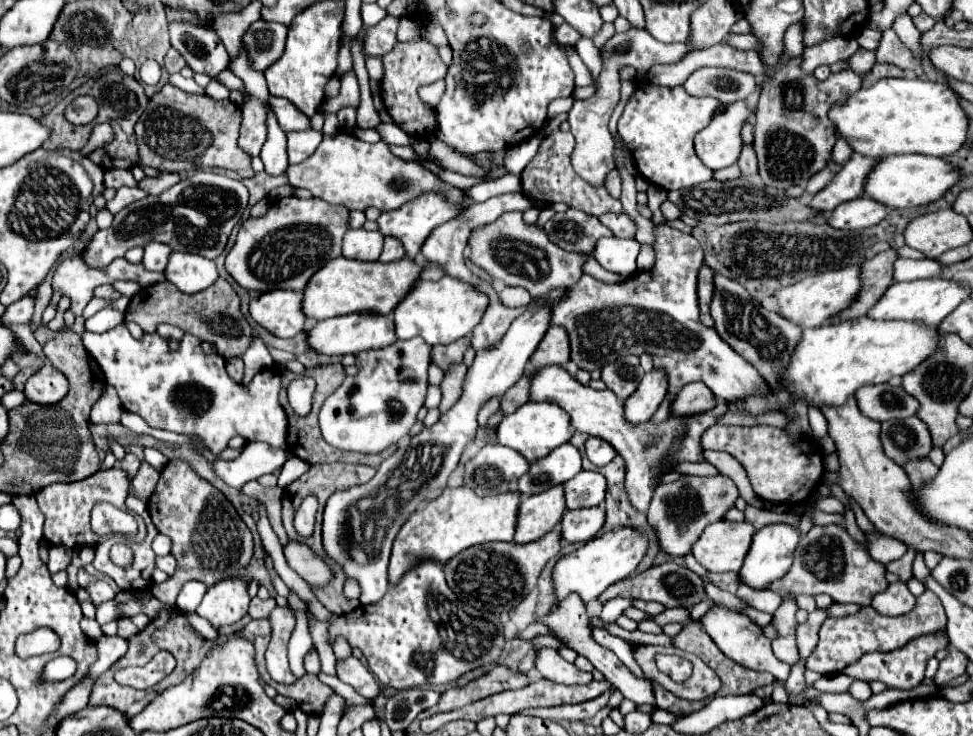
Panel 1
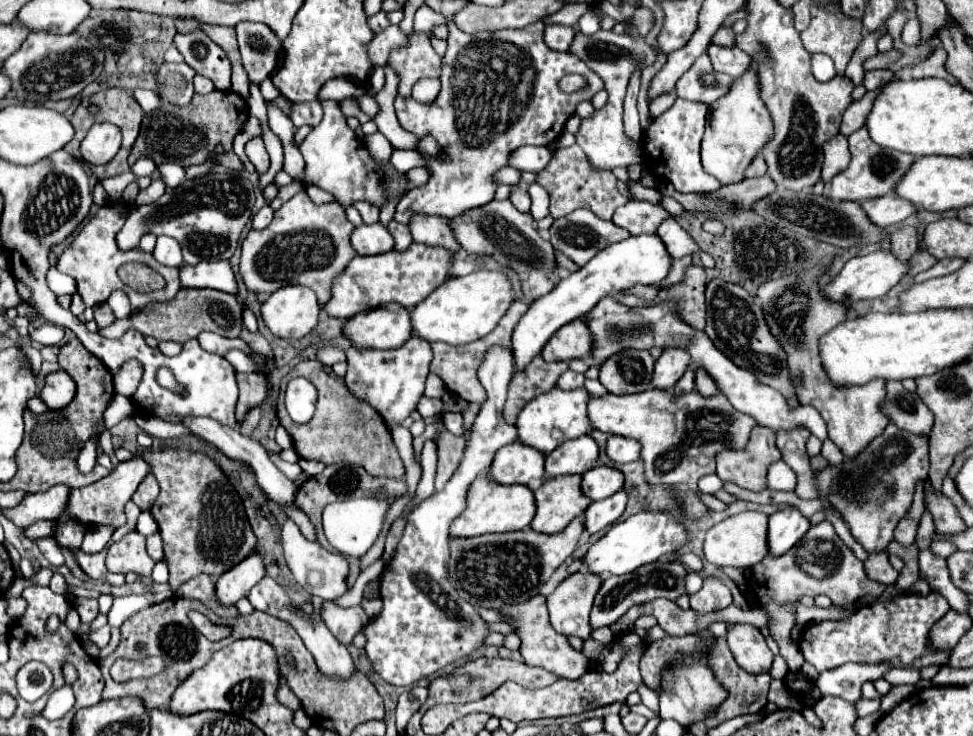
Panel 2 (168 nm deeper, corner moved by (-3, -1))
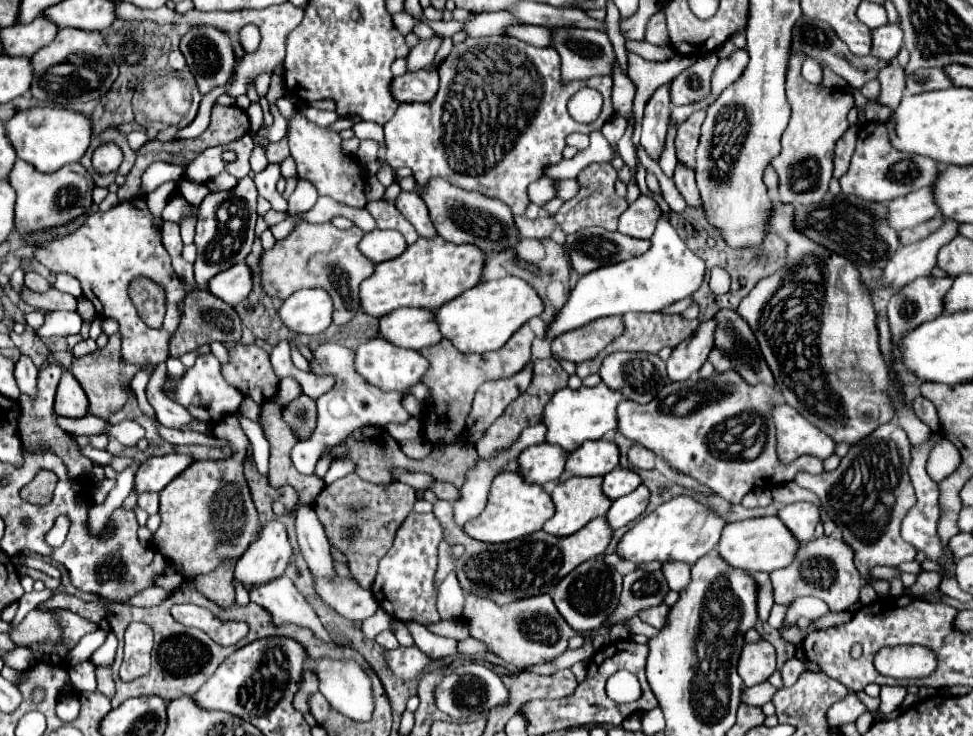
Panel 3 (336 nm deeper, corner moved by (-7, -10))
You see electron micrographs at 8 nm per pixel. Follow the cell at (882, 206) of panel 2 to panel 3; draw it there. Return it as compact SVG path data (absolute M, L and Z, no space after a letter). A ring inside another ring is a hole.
M922 187L914 193L908 193L906 197L898 197L890 201L890 225L896 231L902 231L906 227L920 225L928 219L938 215L938 205L934 203L934 195L930 187Z

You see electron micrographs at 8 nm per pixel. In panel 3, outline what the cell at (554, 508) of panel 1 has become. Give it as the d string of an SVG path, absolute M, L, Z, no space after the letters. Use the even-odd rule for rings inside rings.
M568 477L552 491L552 501L556 505L556 515L544 523L544 531L560 537L576 533L596 517L604 517L612 505L602 493L602 477Z

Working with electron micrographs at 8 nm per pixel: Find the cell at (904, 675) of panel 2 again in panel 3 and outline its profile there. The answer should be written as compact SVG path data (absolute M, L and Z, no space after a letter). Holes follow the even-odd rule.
M882 685L880 691L880 707L876 713L880 715L890 715L892 711L898 709L898 705L906 697L906 687L892 687L892 685Z

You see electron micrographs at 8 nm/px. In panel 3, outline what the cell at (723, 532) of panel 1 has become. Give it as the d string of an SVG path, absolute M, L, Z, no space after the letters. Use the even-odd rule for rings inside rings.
M756 517L744 519L736 523L728 523L722 531L722 541L718 543L718 555L726 559L736 569L746 569L748 573L754 571L768 571L786 567L794 561L796 551L800 549L800 541L786 529L786 525L778 517Z

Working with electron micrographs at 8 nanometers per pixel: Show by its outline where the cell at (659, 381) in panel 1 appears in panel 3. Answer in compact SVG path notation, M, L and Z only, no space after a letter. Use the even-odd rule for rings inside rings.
M708 319L698 325L694 335L674 347L668 359L668 377L670 381L686 381L706 363L708 353L714 349L714 329L716 321Z

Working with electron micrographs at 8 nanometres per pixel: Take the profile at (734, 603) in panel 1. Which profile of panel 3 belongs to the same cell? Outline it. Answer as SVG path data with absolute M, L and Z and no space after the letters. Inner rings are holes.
M662 563L662 573L672 591L682 591L690 583L690 565L686 563Z

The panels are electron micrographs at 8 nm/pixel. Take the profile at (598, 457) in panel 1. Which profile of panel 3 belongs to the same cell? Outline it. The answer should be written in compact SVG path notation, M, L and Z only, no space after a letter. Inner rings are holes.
M634 445L628 451L628 459L636 469L654 469L656 467L656 455L642 445Z

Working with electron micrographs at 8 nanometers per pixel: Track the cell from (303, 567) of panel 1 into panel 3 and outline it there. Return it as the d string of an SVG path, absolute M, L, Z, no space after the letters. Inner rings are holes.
M314 577L314 583L316 583L318 595L328 605L332 605L336 613L340 613L350 621L366 621L378 609L378 601L374 601L374 595L352 579L344 579L344 577L316 579Z

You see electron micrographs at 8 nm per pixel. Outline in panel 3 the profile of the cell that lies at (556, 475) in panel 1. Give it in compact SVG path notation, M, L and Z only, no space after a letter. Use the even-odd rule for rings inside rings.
M586 441L582 447L578 447L574 453L570 453L566 471L570 475L606 475L612 469L618 467L620 461L620 449L614 441Z

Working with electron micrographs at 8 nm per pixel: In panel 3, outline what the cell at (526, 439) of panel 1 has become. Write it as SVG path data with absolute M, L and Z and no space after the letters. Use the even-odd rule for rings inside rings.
M600 383L596 387L580 387L580 389L560 389L546 405L546 413L542 423L548 427L546 441L560 445L566 451L578 449L588 439L600 439L606 431L618 427L616 407L622 401L622 393L610 389L608 385Z

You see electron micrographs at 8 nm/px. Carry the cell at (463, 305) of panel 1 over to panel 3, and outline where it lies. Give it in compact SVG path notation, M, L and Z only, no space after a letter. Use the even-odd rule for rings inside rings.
M504 277L500 281L486 281L438 309L438 325L446 339L450 339L462 353L486 353L500 349L524 323L544 313L544 303L536 289L520 277Z

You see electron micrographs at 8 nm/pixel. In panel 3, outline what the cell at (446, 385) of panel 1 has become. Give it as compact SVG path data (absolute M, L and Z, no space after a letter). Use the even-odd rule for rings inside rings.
M436 501L434 515L444 529L444 539L450 545L464 545L466 553L456 561L456 575L462 589L470 589L480 597L490 597L498 605L516 601L518 597L532 597L538 593L550 593L554 585L566 577L572 569L576 569L582 561L594 559L602 555L612 539L612 527L606 517L596 517L586 527L568 537L556 537L546 531L536 531L524 539L508 541L508 543L484 543L468 537L462 527L454 523L452 503Z

